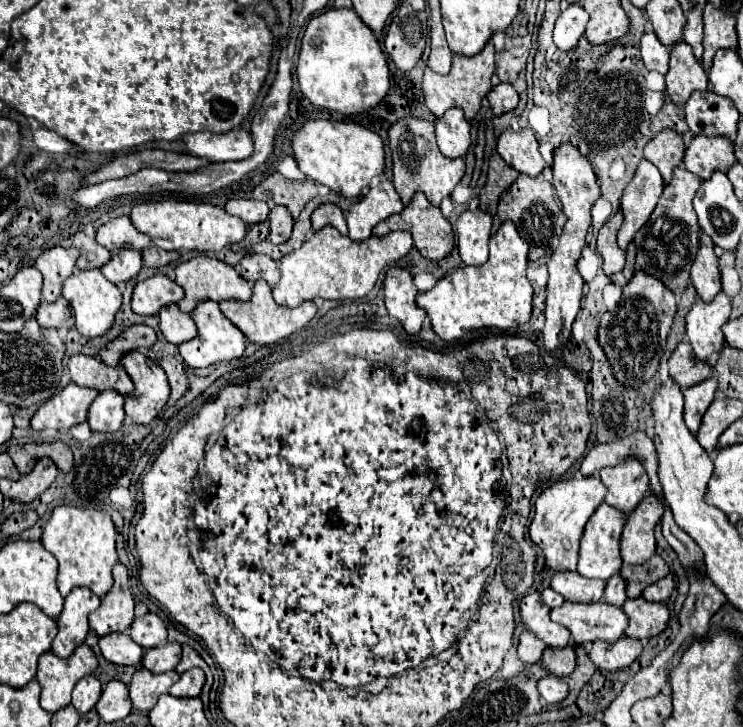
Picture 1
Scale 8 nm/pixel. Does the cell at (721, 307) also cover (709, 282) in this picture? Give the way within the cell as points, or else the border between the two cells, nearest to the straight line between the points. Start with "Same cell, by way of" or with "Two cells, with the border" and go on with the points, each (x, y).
Two cells, with the border (698, 299), (701, 299), (703, 302), (709, 303), (712, 302), (715, 299), (715, 296), (717, 296), (717, 294), (720, 294), (722, 291)

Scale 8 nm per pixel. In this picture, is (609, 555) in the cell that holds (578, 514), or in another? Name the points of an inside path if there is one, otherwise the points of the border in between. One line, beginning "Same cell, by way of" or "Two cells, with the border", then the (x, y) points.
Two cells, with the border (576, 571), (580, 541), (585, 526), (589, 518), (597, 511), (597, 508), (604, 503)

